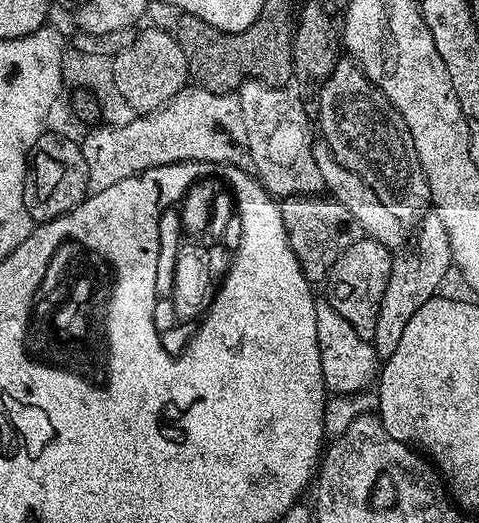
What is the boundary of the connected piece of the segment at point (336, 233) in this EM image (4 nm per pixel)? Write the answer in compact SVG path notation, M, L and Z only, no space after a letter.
M292 195L283 198L278 203L278 208L286 230L286 240L304 277L311 281L325 280L336 257L340 257L340 253L344 253L344 249L348 249L348 245L356 238L350 214L329 197Z

